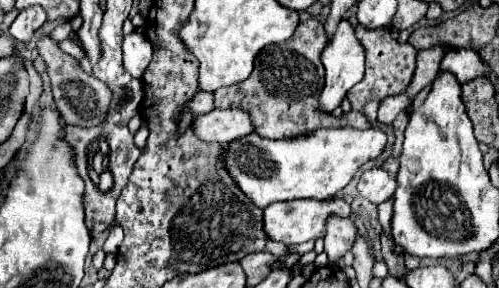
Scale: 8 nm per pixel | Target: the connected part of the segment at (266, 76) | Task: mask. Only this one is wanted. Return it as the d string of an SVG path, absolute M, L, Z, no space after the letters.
M316 18L300 22L290 40L262 48L262 52L254 60L254 70L248 80L214 92L216 108L246 110L252 116L256 134L270 140L298 138L300 134L310 134L314 130L330 126L350 126L358 130L370 128L370 122L366 120L366 116L362 116L362 112L350 110L342 118L336 118L332 114L324 114L318 110L318 96L324 84L324 66L320 62L324 46L324 24Z

